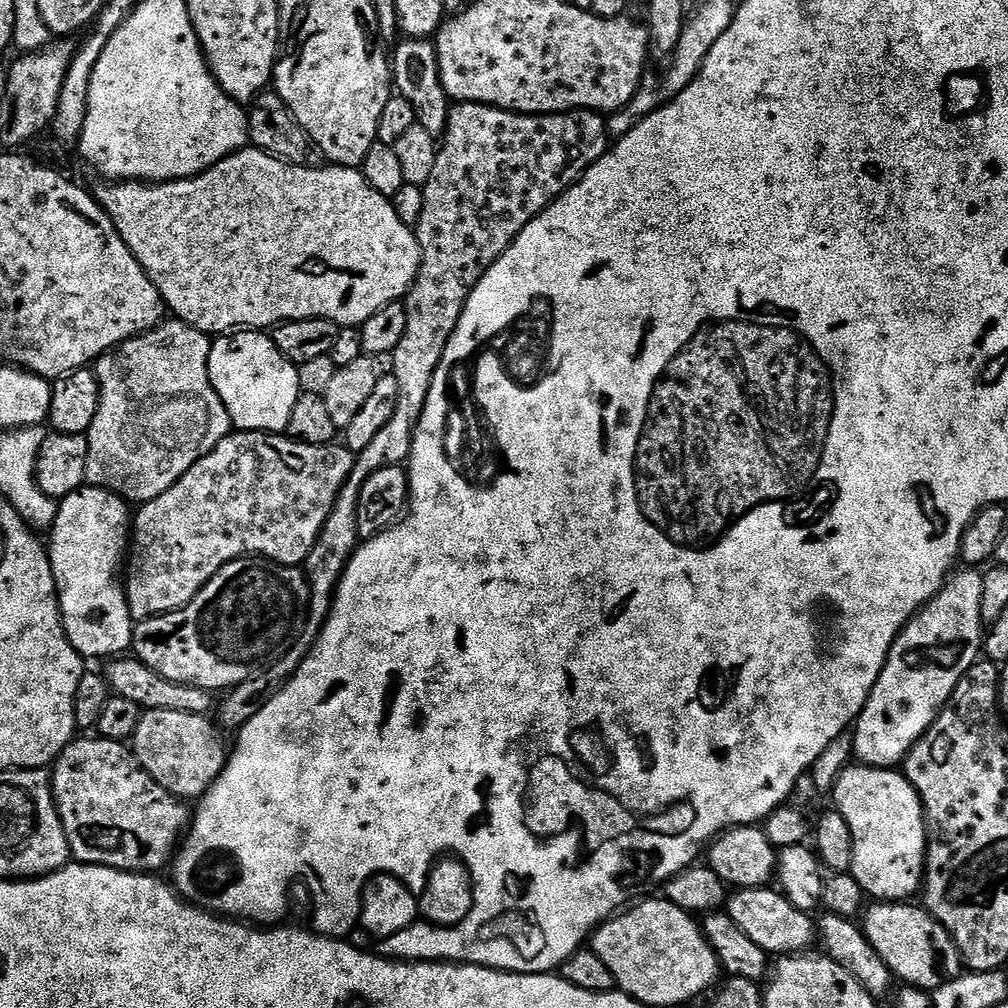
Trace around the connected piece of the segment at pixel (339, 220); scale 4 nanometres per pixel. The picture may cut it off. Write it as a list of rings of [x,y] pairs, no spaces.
[[[249,146],[235,152],[233,156],[228,156],[222,162],[218,162],[214,166],[207,168],[205,172],[199,172],[196,176],[190,177],[188,180],[165,180],[163,182],[137,182],[134,180],[126,180],[123,182],[100,182],[97,188],[94,188],[96,201],[106,210],[108,217],[114,222],[114,226],[118,230],[118,234],[122,238],[122,242],[126,242],[126,246],[130,250],[130,254],[134,254],[134,258],[138,258],[140,265],[146,270],[148,277],[154,282],[154,286],[160,292],[160,297],[164,299],[167,311],[171,313],[175,319],[185,320],[190,326],[194,326],[198,330],[209,334],[227,334],[233,330],[271,330],[278,324],[284,324],[287,320],[305,320],[306,318],[326,318],[333,320],[335,324],[341,326],[359,326],[364,324],[374,314],[378,314],[378,310],[382,310],[388,304],[395,304],[403,301],[407,297],[408,292],[415,284],[417,276],[420,275],[420,243],[416,240],[415,231],[409,225],[402,222],[402,218],[398,218],[398,214],[394,214],[394,206],[391,199],[382,194],[378,194],[378,190],[374,190],[374,186],[370,186],[370,182],[366,182],[363,171],[359,167],[345,168],[343,166],[327,166],[328,168],[312,168],[308,164],[290,164],[287,160],[281,160],[278,156],[271,156],[269,152],[263,152],[260,148]]]

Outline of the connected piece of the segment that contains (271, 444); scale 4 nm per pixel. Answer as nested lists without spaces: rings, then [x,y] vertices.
[[[239,430],[222,438],[222,442],[218,442],[218,446],[214,446],[214,450],[210,450],[210,454],[206,454],[198,462],[194,462],[194,466],[190,466],[190,470],[186,470],[186,474],[182,474],[182,478],[178,478],[178,482],[174,482],[174,486],[170,486],[170,490],[166,490],[166,494],[158,494],[158,498],[139,505],[137,512],[140,513],[137,516],[135,513],[134,519],[131,521],[130,555],[126,560],[126,591],[133,621],[149,620],[152,616],[165,616],[167,612],[176,612],[179,608],[185,608],[202,591],[206,582],[210,582],[210,578],[214,578],[214,574],[218,574],[218,570],[222,570],[222,566],[235,560],[263,558],[273,560],[276,564],[303,565],[314,550],[314,544],[318,542],[326,518],[330,518],[334,502],[355,464],[356,457],[353,452],[340,442],[303,444],[301,440],[293,440],[287,434],[242,432]]]

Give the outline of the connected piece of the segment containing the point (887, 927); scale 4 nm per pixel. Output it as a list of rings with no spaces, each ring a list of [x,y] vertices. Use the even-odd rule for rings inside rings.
[[[912,902],[873,903],[862,916],[864,936],[882,954],[882,960],[897,981],[904,980],[900,982],[913,988],[935,990],[962,974],[962,957],[952,935],[932,913],[914,905]]]

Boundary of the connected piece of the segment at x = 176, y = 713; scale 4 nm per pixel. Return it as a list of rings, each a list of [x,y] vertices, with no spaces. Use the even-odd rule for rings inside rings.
[[[149,708],[140,713],[138,730],[131,738],[130,747],[136,753],[137,762],[158,786],[192,802],[211,788],[226,763],[226,748],[224,752],[224,744],[210,721],[208,716],[186,714],[182,710]]]

